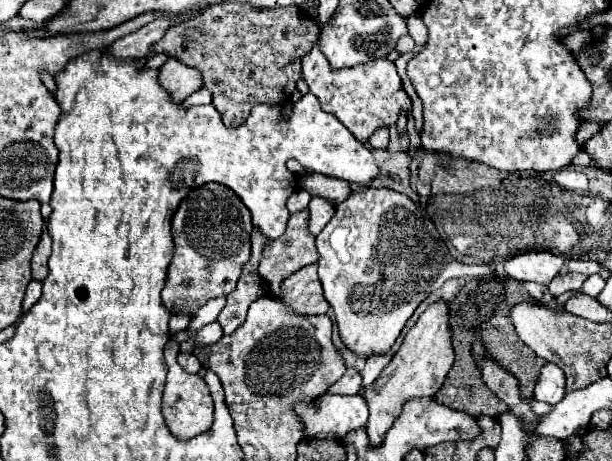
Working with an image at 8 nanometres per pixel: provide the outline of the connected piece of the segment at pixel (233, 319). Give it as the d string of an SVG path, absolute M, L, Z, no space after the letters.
M259 231L251 233L251 259L245 263L235 291L227 295L227 303L217 317L217 323L223 327L223 333L233 333L245 321L249 305L255 299L267 295L267 281L259 275L259 263L263 257L263 247L269 241L271 239L263 239Z

